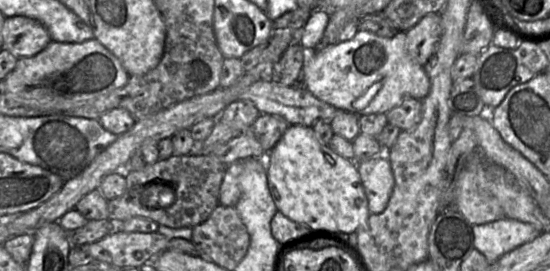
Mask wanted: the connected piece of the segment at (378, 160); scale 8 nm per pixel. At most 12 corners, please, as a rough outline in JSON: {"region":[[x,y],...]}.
{"region":[[386,154],[356,164],[370,214],[382,213],[395,183]]}

